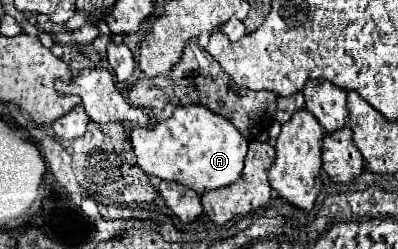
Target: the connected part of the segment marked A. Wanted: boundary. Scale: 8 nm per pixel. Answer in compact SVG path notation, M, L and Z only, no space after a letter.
M198 104L176 106L172 116L154 128L132 128L130 140L136 142L138 164L148 176L180 182L198 194L236 182L244 168L246 138L228 118Z

